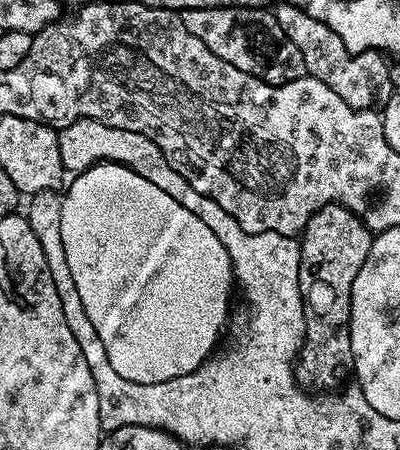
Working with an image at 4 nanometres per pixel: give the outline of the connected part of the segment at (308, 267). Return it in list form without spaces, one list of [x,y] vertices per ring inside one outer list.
[[[332,205],[330,207],[323,207],[320,211],[314,211],[309,217],[309,221],[305,225],[305,229],[301,232],[301,242],[299,245],[299,292],[303,298],[303,316],[307,322],[307,333],[303,337],[303,346],[297,356],[295,364],[295,381],[304,388],[312,389],[311,387],[323,387],[319,389],[335,389],[344,382],[343,378],[348,378],[349,372],[352,370],[353,364],[351,362],[351,290],[353,289],[353,277],[357,277],[361,265],[365,265],[365,257],[369,257],[369,249],[371,248],[371,240],[373,232],[363,224],[359,218],[356,217],[348,209],[348,207],[340,207]]]

